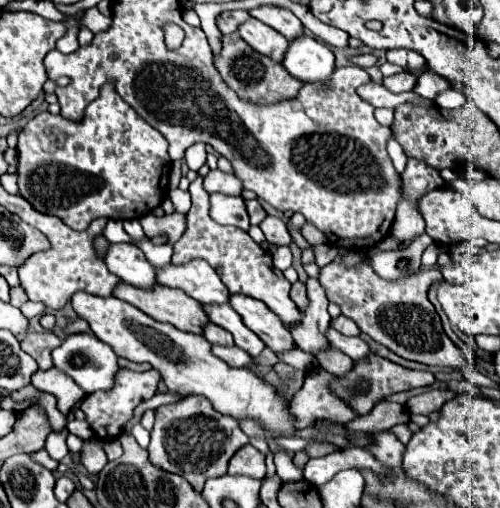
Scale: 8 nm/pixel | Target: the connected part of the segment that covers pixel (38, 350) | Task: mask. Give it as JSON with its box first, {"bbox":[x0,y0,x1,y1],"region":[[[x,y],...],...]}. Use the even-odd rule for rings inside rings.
{"bbox":[21,331,61,369],"region":[[[53,331],[45,333],[27,333],[21,341],[21,349],[27,351],[39,365],[39,369],[51,369],[51,351],[61,343],[61,339]]]}

